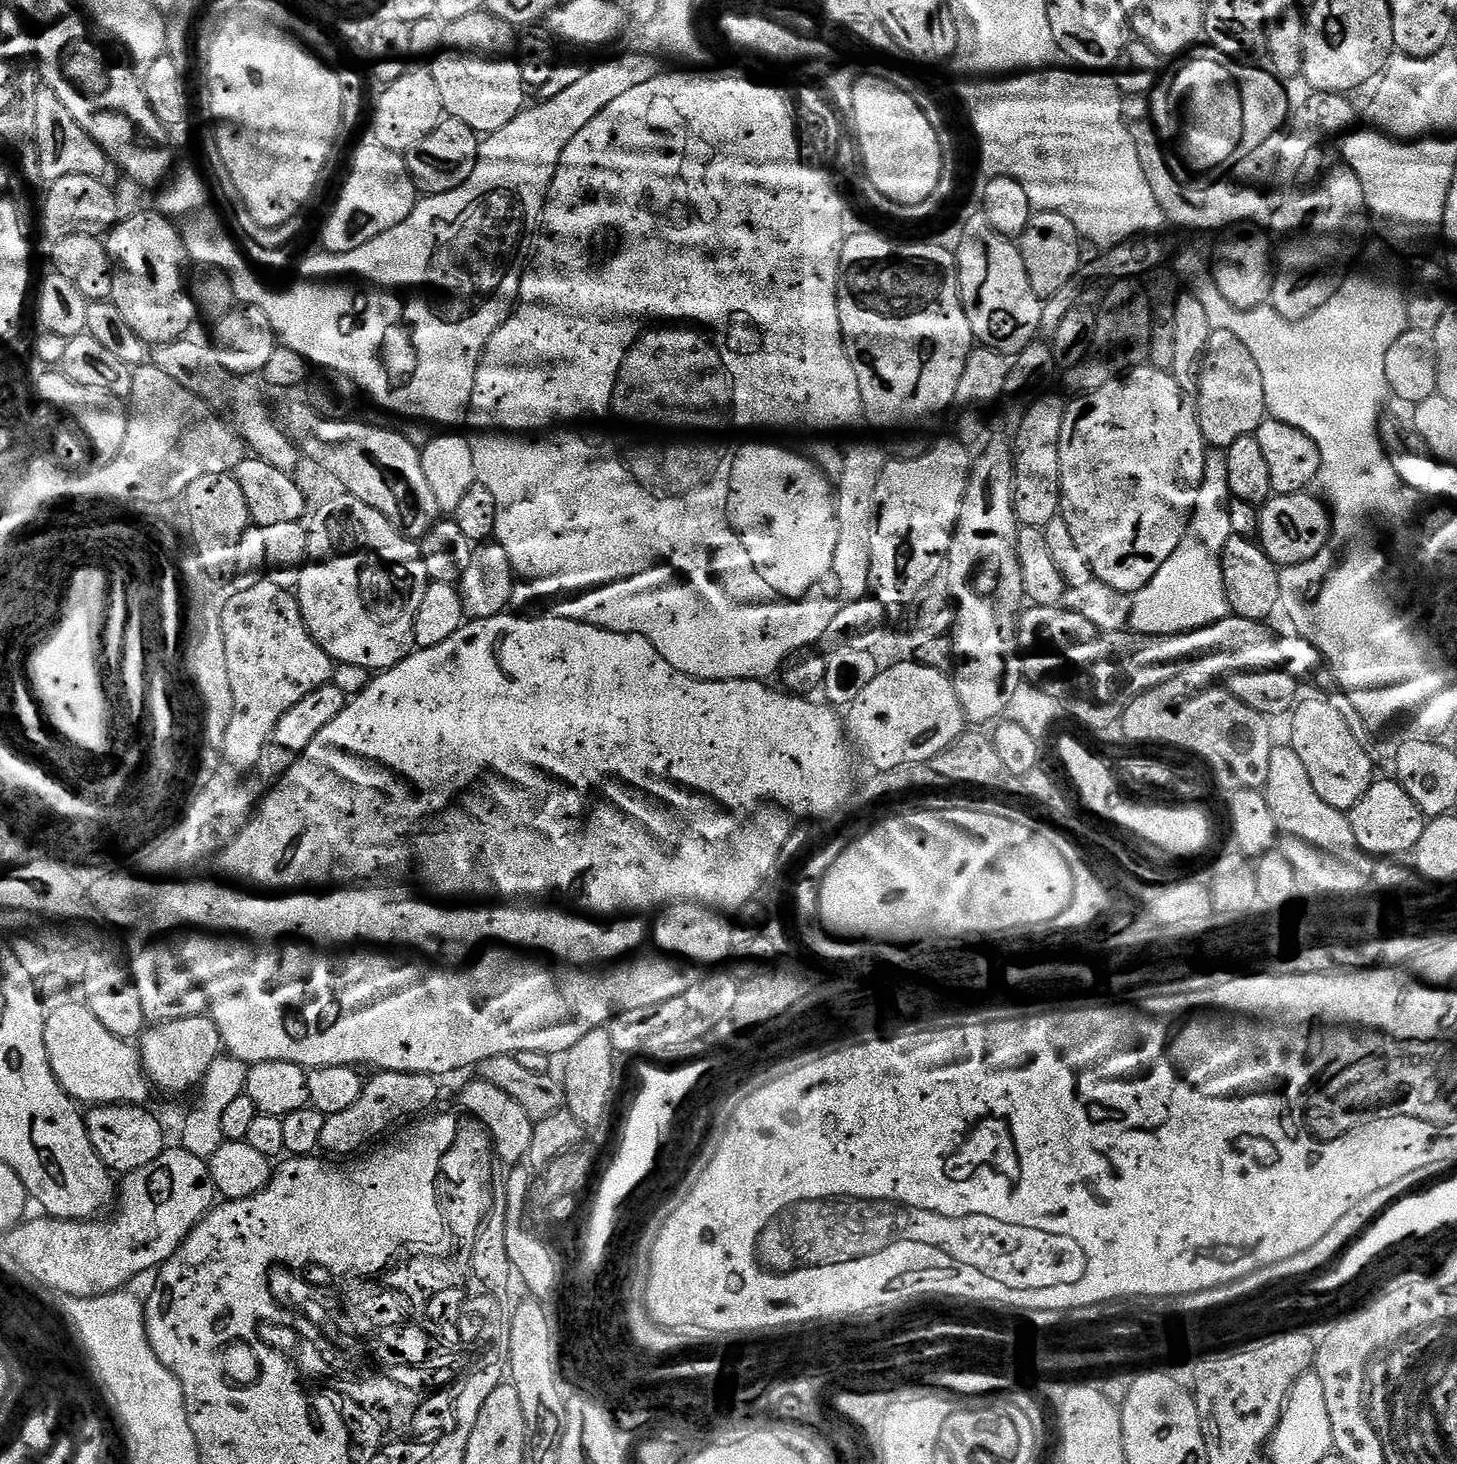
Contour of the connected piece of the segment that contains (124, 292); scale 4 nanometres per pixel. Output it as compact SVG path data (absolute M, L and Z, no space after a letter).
M155 210L140 212L137 216L121 219L116 227L107 233L106 243L108 256L112 260L112 304L116 312L142 338L145 343L155 346L169 344L181 339L184 332L195 320L198 320L198 309L189 285L184 284L184 264L189 263L188 251L184 249L184 240L180 231L166 216Z

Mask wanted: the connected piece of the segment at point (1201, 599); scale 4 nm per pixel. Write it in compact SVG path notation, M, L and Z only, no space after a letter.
M1209 451L1204 458L1202 486L1198 486L1198 502L1194 502L1192 517L1186 526L1186 534L1182 534L1182 542L1178 542L1178 550L1174 550L1174 554L1170 554L1170 558L1166 558L1166 562L1158 566L1158 574L1150 578L1145 588L1138 590L1132 596L1132 609L1128 619L1128 628L1131 631L1147 636L1173 636L1205 628L1230 615L1226 586L1222 578L1222 554L1226 550L1226 542L1234 534L1230 530L1230 510L1228 509L1233 499L1224 452Z

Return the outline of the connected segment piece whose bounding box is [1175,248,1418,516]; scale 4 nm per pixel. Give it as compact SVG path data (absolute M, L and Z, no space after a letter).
M1376 248L1368 256L1368 265L1365 266L1364 272L1360 272L1357 276L1349 275L1337 287L1336 292L1330 298L1330 302L1326 302L1326 306L1318 306L1318 310L1314 310L1314 314L1310 314L1301 320L1287 320L1282 318L1282 314L1278 314L1278 310L1271 306L1263 308L1251 308L1250 310L1242 310L1238 306L1230 306L1230 302L1226 302L1226 298L1222 298L1222 290L1218 290L1216 285L1216 277L1208 268L1195 256L1192 252L1184 252L1176 260L1175 271L1178 273L1179 279L1188 283L1187 291L1194 297L1198 298L1198 302L1202 302L1202 311L1206 313L1206 318L1210 321L1212 330L1230 330L1230 334L1235 334L1242 342L1242 346L1246 346L1246 350L1250 350L1250 354L1254 354L1254 362L1258 362L1258 370L1262 370L1262 386L1264 387L1264 407L1267 415L1273 420L1286 423L1287 426L1296 427L1298 430L1305 432L1317 446L1321 455L1321 469L1318 470L1315 483L1320 486L1319 495L1326 501L1327 507L1336 504L1336 508L1340 508L1340 516L1356 516L1356 512L1368 512L1368 504L1372 504L1372 508L1380 508L1380 504L1388 504L1388 512L1403 512L1409 515L1418 500L1417 493L1412 489L1404 487L1400 480L1380 480L1380 476L1392 476L1392 472L1384 472L1384 468L1388 468L1390 462L1388 455L1384 452L1384 443L1380 440L1380 422L1384 408L1384 399L1389 399L1388 383L1386 382L1386 350L1390 350L1390 346L1394 346L1394 342L1398 342L1398 338L1402 338L1402 334L1408 331L1408 296L1406 288L1399 284L1400 272L1396 269L1394 261L1388 257L1388 252L1384 248Z

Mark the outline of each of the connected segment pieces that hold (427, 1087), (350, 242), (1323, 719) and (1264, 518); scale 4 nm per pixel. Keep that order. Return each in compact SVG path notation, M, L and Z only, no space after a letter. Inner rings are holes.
M381 1072L365 1083L360 1095L346 1110L333 1116L325 1116L322 1126L320 1148L336 1158L348 1158L359 1153L363 1144L368 1144L379 1132L384 1132L395 1120L415 1117L424 1114L436 1100L440 1088L437 1077L418 1074L417 1072ZM352 1152L352 1153L351 1153ZM336 1155L336 1156L335 1156Z
M364 144L352 156L352 173L324 224L323 251L349 252L366 242L394 230L398 222L406 222L418 199L416 183L408 172L407 159L399 152L386 150L381 144Z
M1301 699L1291 709L1290 746L1298 754L1298 758L1302 758L1302 766L1306 766L1306 774L1310 774L1314 790L1318 790L1318 798L1322 798L1322 802L1330 806L1347 810L1355 806L1362 794L1366 794L1366 790L1374 783L1374 760L1358 746L1357 739L1350 734L1350 729L1346 726L1345 719L1329 706L1327 699L1320 699Z
M1305 490L1303 492L1292 493L1289 496L1273 495L1272 499L1266 501L1259 509L1260 530L1258 533L1258 543L1263 548L1265 554L1271 558L1277 566L1304 563L1307 560L1315 559L1320 551L1329 547L1332 539L1332 517L1325 501L1319 495Z

